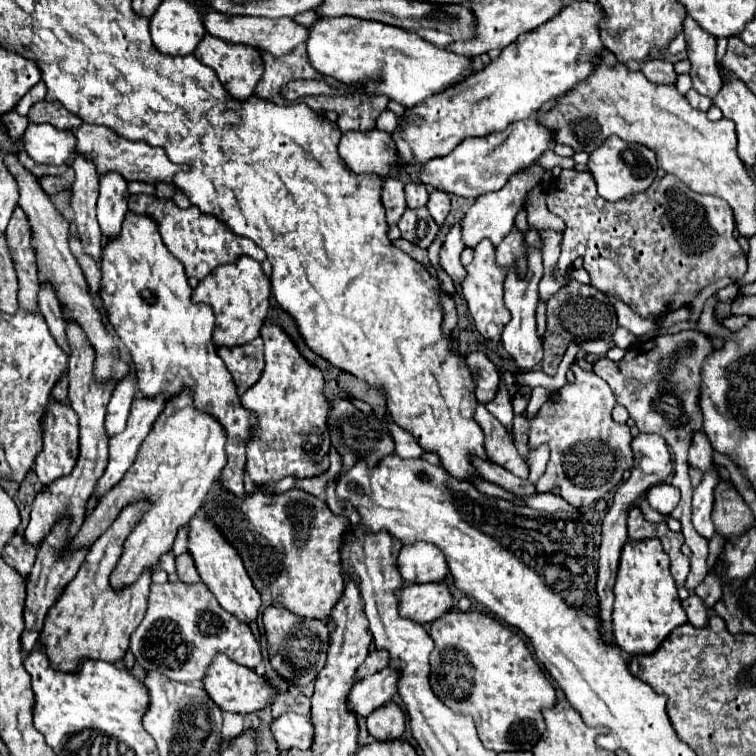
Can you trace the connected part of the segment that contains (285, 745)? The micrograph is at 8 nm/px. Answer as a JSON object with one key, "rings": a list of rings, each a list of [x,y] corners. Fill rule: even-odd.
{"rings":[[[285,713],[277,717],[271,723],[271,733],[273,739],[279,743],[281,751],[287,751],[291,747],[307,749],[311,747],[311,739],[313,739],[313,727],[309,715],[303,717],[297,713]]]}

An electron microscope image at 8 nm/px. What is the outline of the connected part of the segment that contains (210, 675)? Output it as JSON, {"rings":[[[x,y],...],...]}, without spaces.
{"rings":[[[217,655],[213,659],[211,667],[207,669],[207,679],[203,681],[203,687],[223,711],[241,713],[241,715],[269,707],[273,703],[273,699],[279,695],[279,689],[269,679],[265,679],[263,675],[257,675],[249,667],[243,667],[231,659],[227,659],[225,655]]]}

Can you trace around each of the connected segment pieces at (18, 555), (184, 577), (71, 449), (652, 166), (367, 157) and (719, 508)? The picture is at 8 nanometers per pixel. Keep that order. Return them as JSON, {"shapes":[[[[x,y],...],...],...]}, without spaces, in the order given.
{"shapes":[[[[15,535],[7,545],[7,551],[3,551],[3,559],[7,559],[7,563],[11,563],[11,567],[15,567],[23,577],[31,575],[31,569],[35,565],[35,555],[37,549],[31,547],[23,535]]],[[[183,553],[177,557],[177,575],[185,583],[199,583],[201,581],[197,567],[193,563],[193,557],[189,553]]],[[[51,399],[45,419],[43,419],[43,451],[37,455],[37,477],[43,485],[49,485],[65,475],[69,475],[77,463],[79,457],[79,419],[75,417],[75,411],[71,407],[59,405]]],[[[609,137],[599,149],[591,153],[589,171],[597,183],[597,193],[607,201],[621,201],[629,195],[643,193],[657,177],[655,153],[643,145],[627,143],[619,137]]],[[[349,131],[343,133],[341,141],[339,141],[339,153],[341,159],[345,161],[345,165],[353,171],[353,173],[379,173],[381,177],[391,177],[395,173],[399,173],[403,169],[399,153],[395,149],[395,141],[391,137],[391,133],[387,131]]],[[[721,481],[715,487],[715,507],[713,507],[715,531],[723,537],[735,537],[743,535],[753,523],[755,523],[753,511],[737,493],[737,489]]]]}

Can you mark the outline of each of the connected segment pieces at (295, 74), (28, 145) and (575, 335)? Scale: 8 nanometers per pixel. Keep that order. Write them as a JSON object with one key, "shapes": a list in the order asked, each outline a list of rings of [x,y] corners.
{"shapes":[[[[295,47],[295,51],[285,57],[273,57],[273,55],[263,53],[263,61],[265,61],[265,73],[261,81],[257,83],[255,95],[271,103],[283,105],[285,103],[285,99],[281,97],[283,85],[287,85],[289,81],[297,81],[297,79],[319,79],[335,89],[341,87],[339,83],[335,83],[335,79],[329,79],[321,75],[319,71],[315,71],[315,67],[309,63],[305,47]]],[[[49,123],[29,125],[25,129],[25,151],[37,161],[47,165],[65,165],[75,151],[73,131],[59,131]]],[[[571,279],[565,287],[561,287],[549,301],[547,301],[547,333],[545,333],[545,357],[541,361],[541,369],[547,375],[555,375],[559,361],[565,353],[565,347],[569,345],[571,339],[577,341],[587,341],[587,339],[605,339],[611,337],[617,329],[617,315],[615,307],[607,299],[605,293],[591,285],[583,285],[575,279]]]]}

